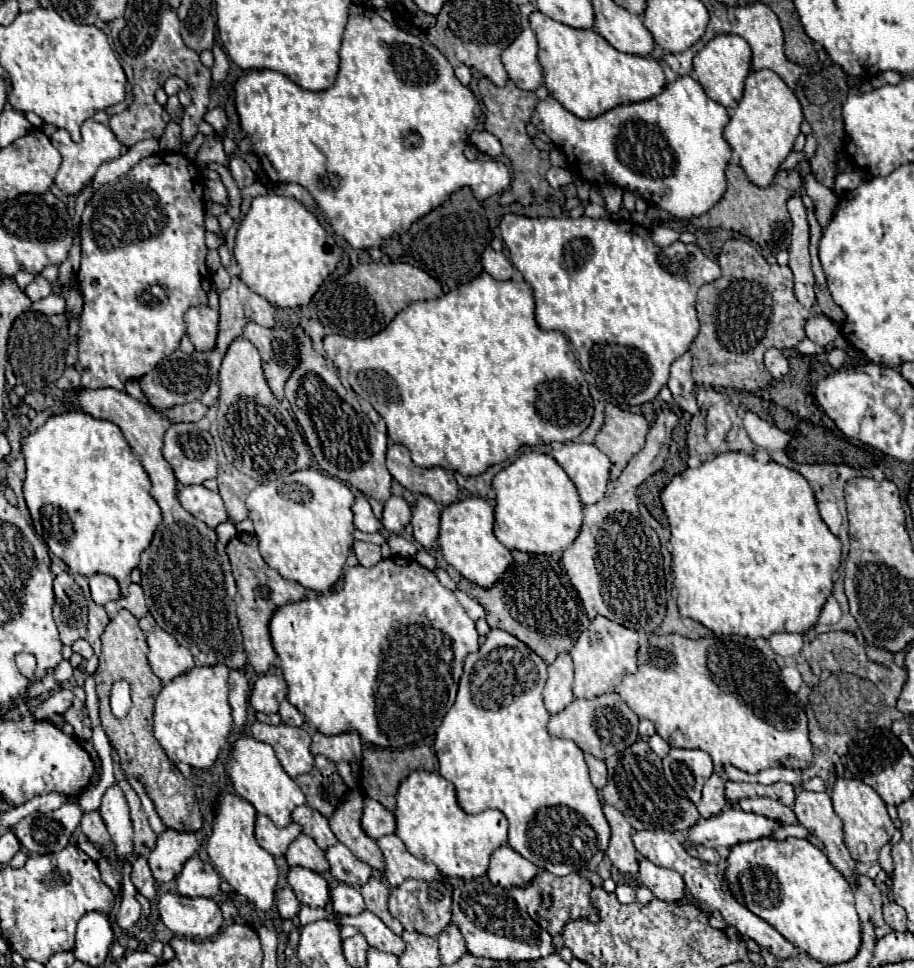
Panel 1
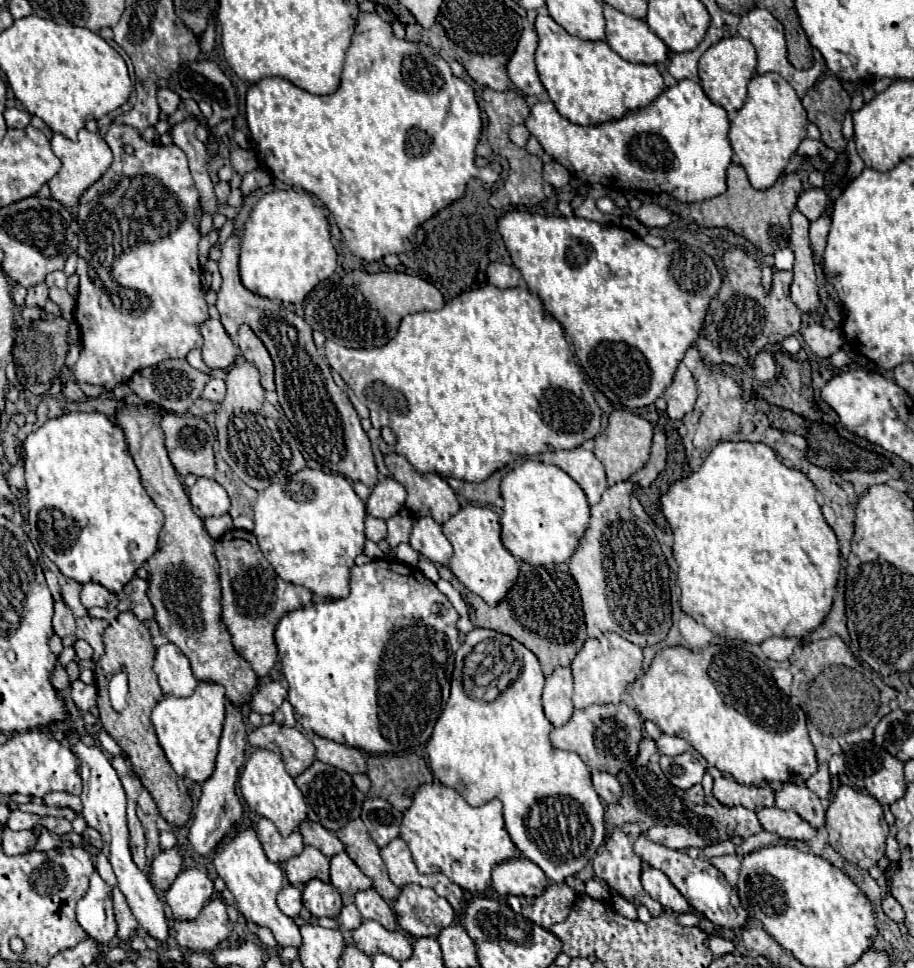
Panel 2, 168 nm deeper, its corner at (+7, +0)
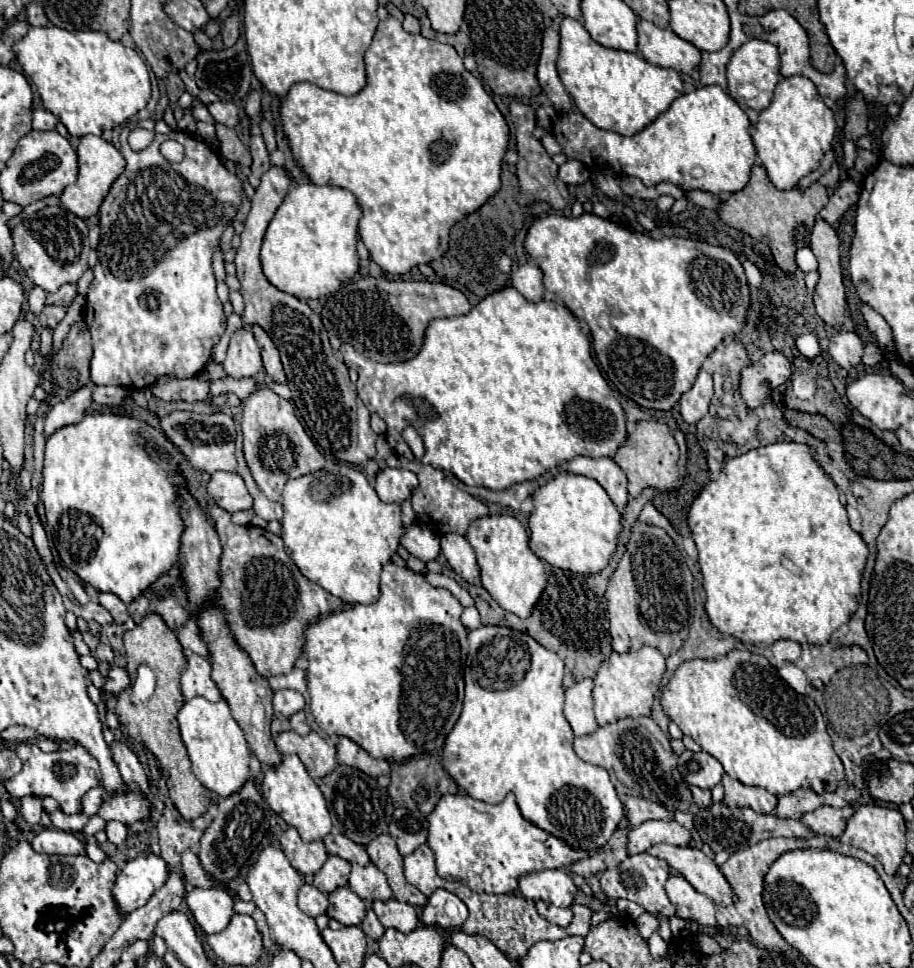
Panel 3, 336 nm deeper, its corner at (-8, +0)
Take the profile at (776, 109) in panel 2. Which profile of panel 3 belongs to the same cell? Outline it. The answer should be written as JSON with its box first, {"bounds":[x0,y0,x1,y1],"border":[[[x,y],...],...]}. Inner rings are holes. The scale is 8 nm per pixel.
{"bounds":[751,75,835,189],"border":[[[793,75],[777,83],[773,101],[759,113],[759,121],[753,127],[751,137],[771,183],[777,189],[793,189],[801,177],[817,169],[823,153],[831,149],[835,117],[833,111],[823,105],[815,85],[803,75]]]}

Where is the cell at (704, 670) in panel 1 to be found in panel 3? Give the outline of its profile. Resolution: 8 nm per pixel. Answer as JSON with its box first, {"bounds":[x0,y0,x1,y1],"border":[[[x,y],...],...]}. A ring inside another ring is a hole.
{"bounds":[661,649,843,797],"border":[[[733,649],[721,659],[691,659],[681,663],[661,691],[665,715],[679,725],[683,735],[693,737],[703,751],[719,759],[725,773],[743,785],[755,785],[783,797],[799,787],[831,793],[843,779],[843,763],[831,747],[831,739],[817,709],[817,717],[805,703],[805,695],[793,691],[761,655]]]}

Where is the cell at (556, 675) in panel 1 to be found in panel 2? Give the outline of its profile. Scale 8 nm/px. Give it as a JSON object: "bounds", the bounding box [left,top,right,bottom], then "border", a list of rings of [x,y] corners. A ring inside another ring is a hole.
{"bounds":[542,667,572,727],"border":[[[558,667],[550,677],[546,677],[546,687],[542,695],[544,713],[554,727],[562,727],[572,717],[572,673],[568,667]]]}

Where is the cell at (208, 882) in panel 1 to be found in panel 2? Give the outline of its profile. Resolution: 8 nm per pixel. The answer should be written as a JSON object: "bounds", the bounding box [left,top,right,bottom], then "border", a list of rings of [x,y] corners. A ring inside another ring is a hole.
{"bounds":[166,869,214,921],"border":[[[186,869],[176,877],[172,887],[166,891],[166,903],[170,905],[174,919],[192,921],[212,899],[212,893],[214,883],[208,879],[204,871]]]}

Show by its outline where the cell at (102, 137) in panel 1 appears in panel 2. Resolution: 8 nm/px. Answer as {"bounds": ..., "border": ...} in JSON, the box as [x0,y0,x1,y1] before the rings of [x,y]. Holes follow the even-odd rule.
{"bounds":[48,129,112,207],"border":[[[82,129],[78,135],[78,141],[70,141],[64,135],[56,133],[52,137],[52,151],[56,153],[56,157],[62,161],[62,169],[58,171],[56,177],[50,179],[48,187],[52,193],[52,199],[56,199],[58,203],[62,203],[64,207],[74,207],[78,205],[78,199],[82,197],[82,193],[96,183],[96,179],[100,179],[100,175],[104,175],[104,171],[110,167],[112,163],[112,151],[106,145],[106,141],[98,135],[92,133],[88,129]]]}

